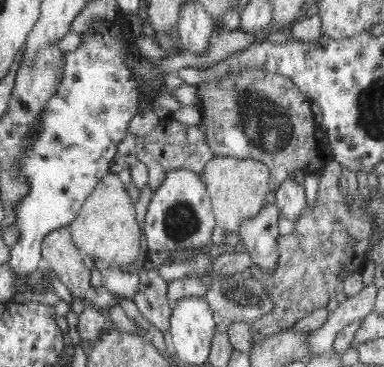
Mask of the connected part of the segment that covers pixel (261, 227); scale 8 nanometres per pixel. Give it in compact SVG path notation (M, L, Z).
M271 195L265 203L264 208L258 212L256 218L246 221L241 226L241 232L238 230L238 235L242 235L243 245L248 249L248 254L252 257L252 263L262 271L262 273L274 273L277 270L279 262L279 212L273 196Z

